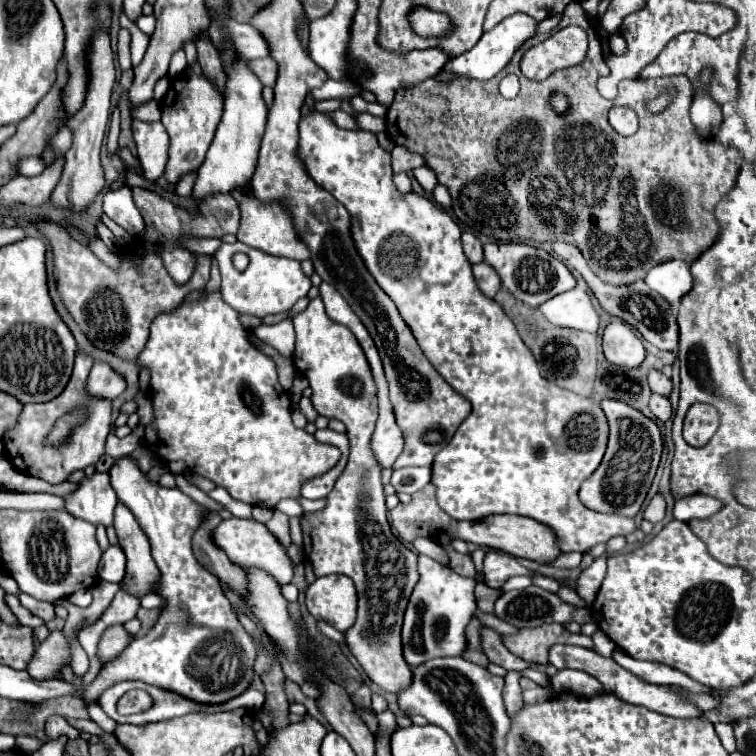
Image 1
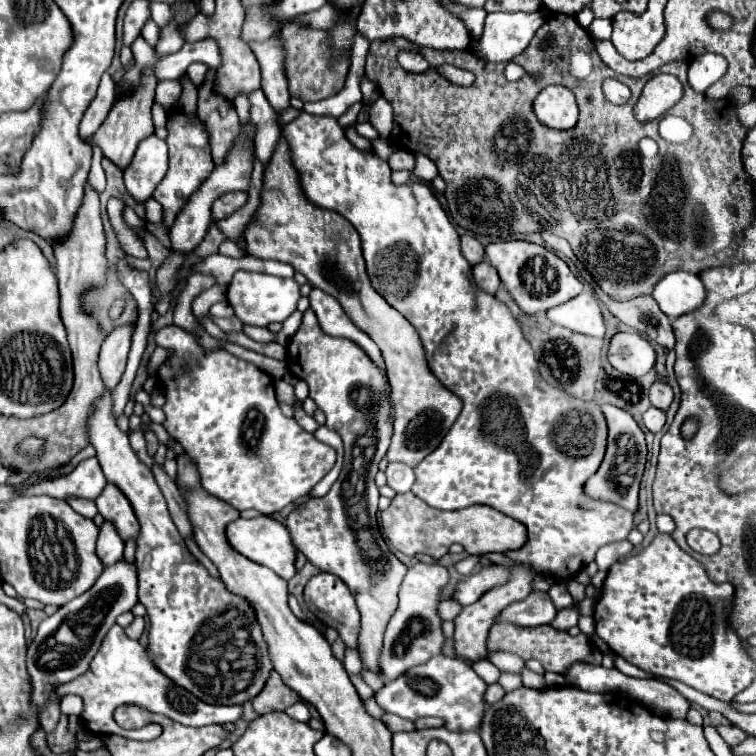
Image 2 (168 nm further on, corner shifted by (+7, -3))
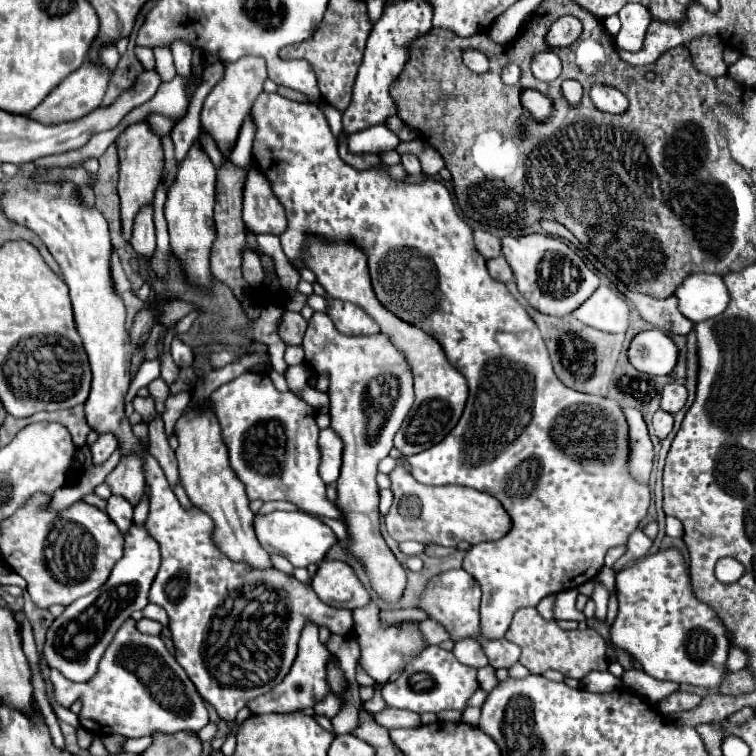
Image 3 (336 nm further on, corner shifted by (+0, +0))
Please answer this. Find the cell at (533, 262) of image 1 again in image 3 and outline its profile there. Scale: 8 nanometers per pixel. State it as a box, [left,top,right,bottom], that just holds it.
[502,235,600,317]

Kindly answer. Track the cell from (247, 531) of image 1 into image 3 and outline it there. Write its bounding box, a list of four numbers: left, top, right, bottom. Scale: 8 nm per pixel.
[254,511,338,567]

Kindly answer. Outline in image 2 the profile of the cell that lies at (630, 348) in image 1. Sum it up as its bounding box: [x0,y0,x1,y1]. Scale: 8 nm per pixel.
[607,332,655,376]

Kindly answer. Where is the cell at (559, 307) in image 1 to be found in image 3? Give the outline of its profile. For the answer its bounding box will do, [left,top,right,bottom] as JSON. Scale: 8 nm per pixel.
[572,285,630,333]

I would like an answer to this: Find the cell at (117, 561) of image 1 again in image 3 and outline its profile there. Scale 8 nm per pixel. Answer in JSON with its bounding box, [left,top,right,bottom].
[106,495,134,533]

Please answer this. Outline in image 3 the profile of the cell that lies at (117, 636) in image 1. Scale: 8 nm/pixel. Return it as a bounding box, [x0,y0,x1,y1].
[50,619,208,739]

